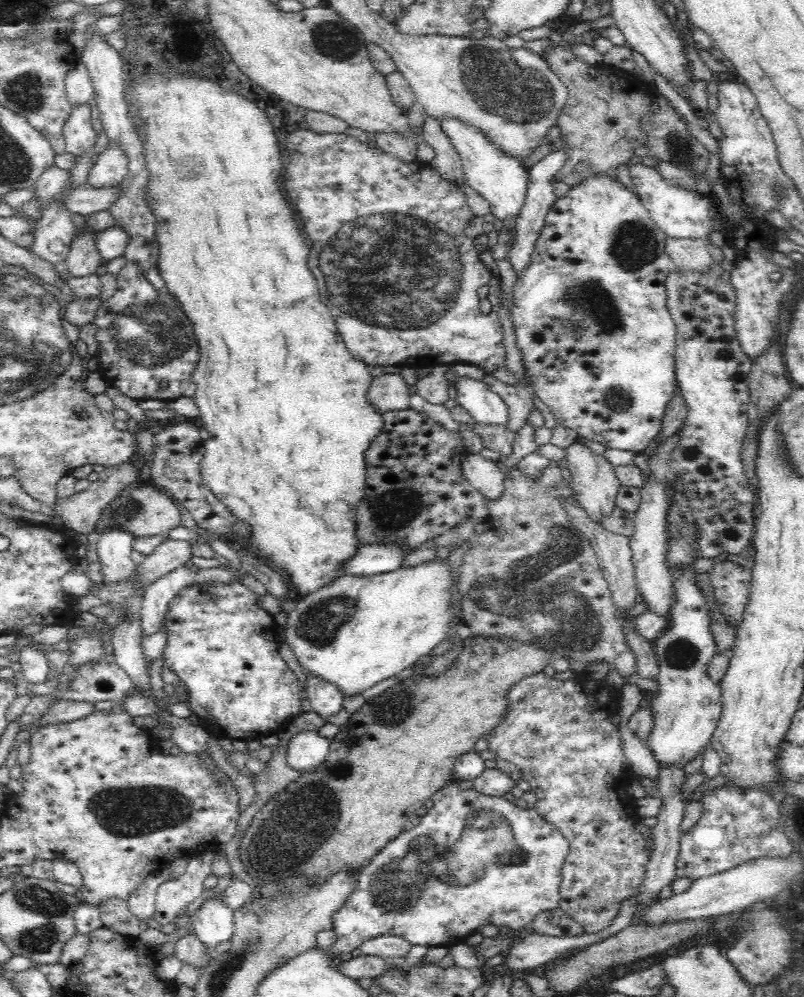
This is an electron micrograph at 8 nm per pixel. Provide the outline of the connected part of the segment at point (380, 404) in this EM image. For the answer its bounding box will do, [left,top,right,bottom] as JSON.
[367,374,409,412]

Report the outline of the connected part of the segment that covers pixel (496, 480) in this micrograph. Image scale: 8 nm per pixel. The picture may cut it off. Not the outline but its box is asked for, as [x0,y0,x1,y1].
[461,453,504,500]

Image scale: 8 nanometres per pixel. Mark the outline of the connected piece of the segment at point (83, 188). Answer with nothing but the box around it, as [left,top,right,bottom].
[63,184,120,215]

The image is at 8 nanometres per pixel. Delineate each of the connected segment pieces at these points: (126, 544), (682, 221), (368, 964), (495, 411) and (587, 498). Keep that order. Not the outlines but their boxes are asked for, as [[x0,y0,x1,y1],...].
[[97,528,135,584],[629,163,716,238],[333,955,395,981],[445,368,509,429],[563,438,621,523]]

